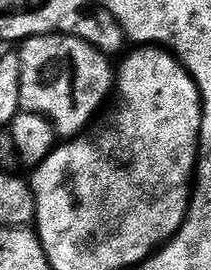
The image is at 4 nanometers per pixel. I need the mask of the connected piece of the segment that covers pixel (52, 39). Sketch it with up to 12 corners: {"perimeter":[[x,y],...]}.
{"perimeter":[[75,36],[21,41],[20,106],[73,138],[116,88]]}

